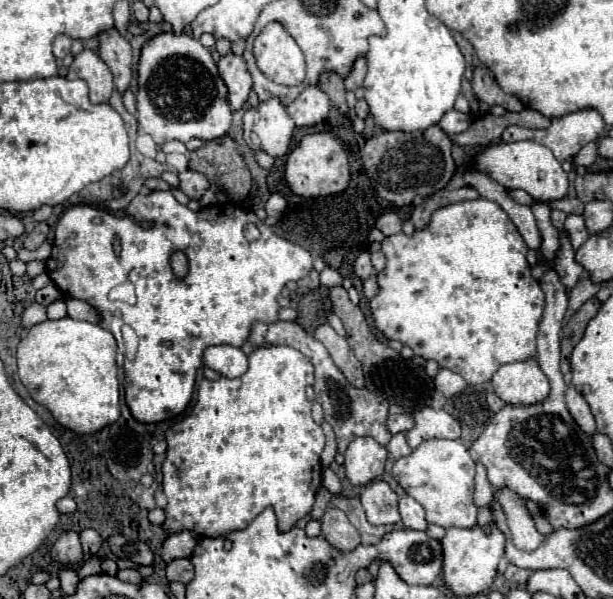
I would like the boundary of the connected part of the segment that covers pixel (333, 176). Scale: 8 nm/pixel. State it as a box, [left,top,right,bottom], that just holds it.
[286,132,350,196]

